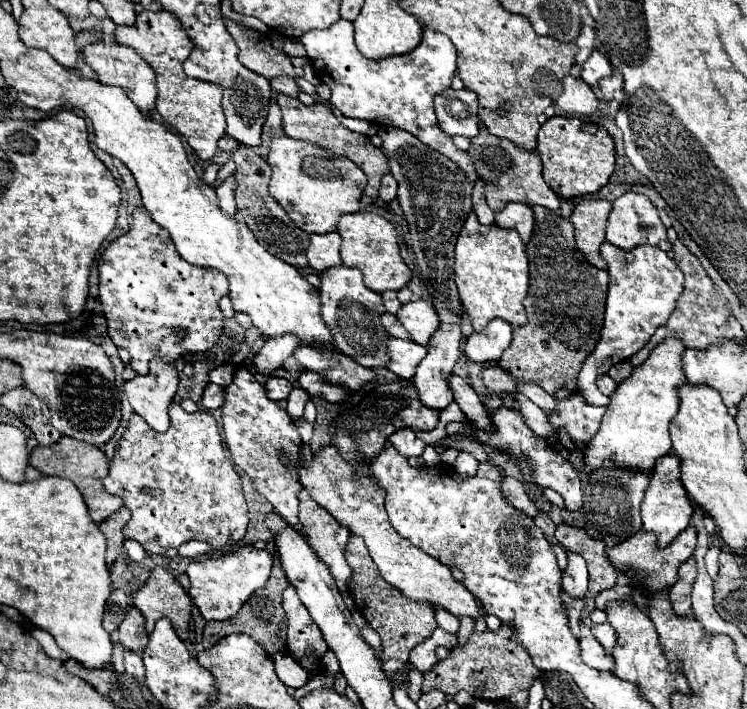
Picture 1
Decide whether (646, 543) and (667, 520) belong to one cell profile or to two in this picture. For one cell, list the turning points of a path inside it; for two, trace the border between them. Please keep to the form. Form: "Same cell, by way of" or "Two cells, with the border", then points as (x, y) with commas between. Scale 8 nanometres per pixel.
Two cells, with the border (642, 529), (656, 534), (657, 544), (661, 548), (665, 548), (665, 546), (674, 542), (675, 538), (690, 525)

